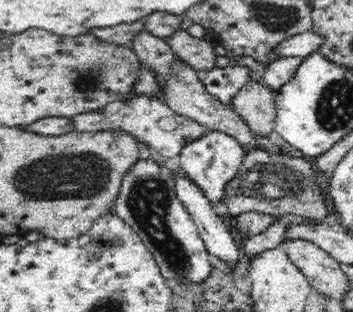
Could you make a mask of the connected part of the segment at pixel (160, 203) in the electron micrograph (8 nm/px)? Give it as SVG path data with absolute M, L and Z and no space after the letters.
M152 156L150 160L137 160L136 164L133 164L132 168L129 169L130 172L122 177L118 198L112 212L128 226L131 226L135 238L143 242L148 248L164 278L172 278L172 280L176 280L177 284L201 283L211 271L210 254L199 235L193 218L182 204L181 199L178 198L176 174L168 166L152 160Z

